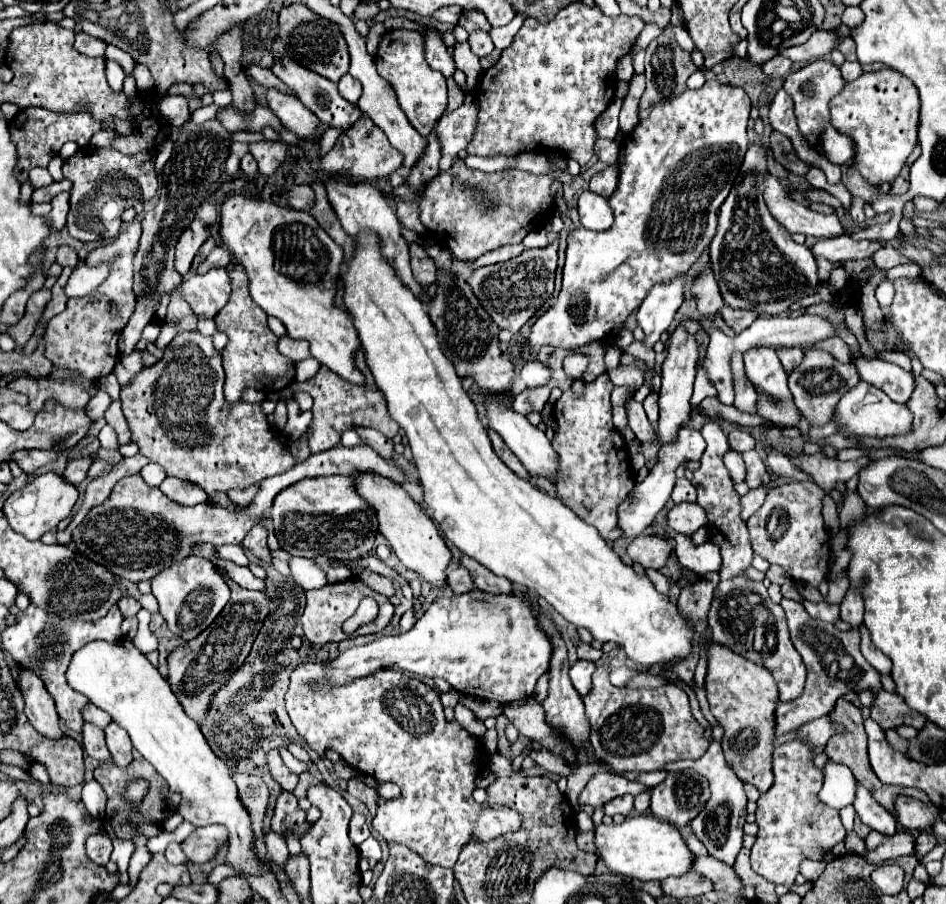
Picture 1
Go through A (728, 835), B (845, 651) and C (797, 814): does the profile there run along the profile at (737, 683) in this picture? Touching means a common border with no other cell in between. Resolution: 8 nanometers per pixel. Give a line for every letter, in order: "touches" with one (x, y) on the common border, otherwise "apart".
A: touches (729, 765)
B: touches (774, 720)
C: touches (772, 772)

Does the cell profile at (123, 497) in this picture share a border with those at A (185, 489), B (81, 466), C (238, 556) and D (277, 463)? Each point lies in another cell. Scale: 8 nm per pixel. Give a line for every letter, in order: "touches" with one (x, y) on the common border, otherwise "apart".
A: touches (178, 502)
B: apart
C: touches (228, 543)
D: touches (277, 474)

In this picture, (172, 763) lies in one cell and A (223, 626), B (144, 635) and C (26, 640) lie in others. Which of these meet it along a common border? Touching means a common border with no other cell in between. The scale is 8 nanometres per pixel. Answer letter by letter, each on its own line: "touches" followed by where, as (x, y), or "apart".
A: touches (181, 704)
B: touches (138, 649)
C: touches (72, 656)

